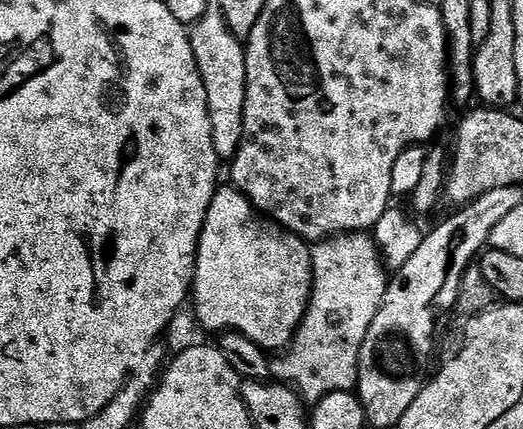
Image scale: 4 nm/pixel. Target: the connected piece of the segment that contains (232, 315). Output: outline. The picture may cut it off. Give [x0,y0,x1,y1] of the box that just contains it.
[192,185,314,352]

